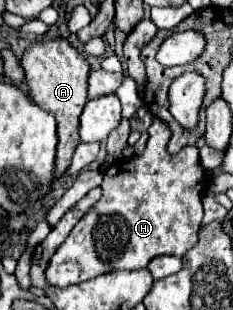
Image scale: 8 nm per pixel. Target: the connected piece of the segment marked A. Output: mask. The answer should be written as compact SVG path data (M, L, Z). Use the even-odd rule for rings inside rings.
M51 38L29 46L21 58L21 66L25 70L25 82L29 86L29 96L33 98L33 102L39 108L55 114L59 134L57 170L61 174L71 164L71 156L75 152L75 146L79 144L77 126L79 126L79 114L87 104L87 76L91 70L89 62L69 44L67 38Z

